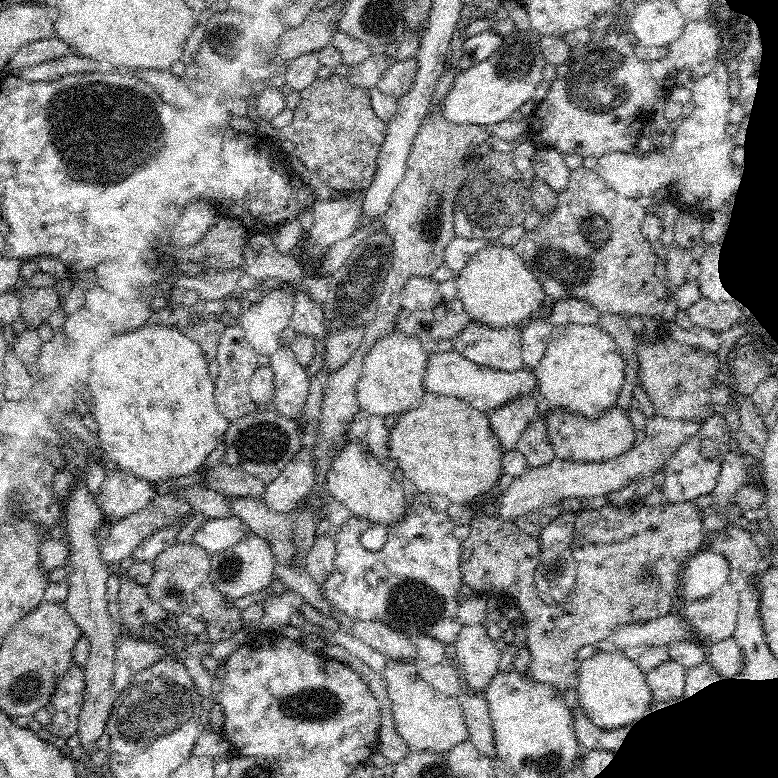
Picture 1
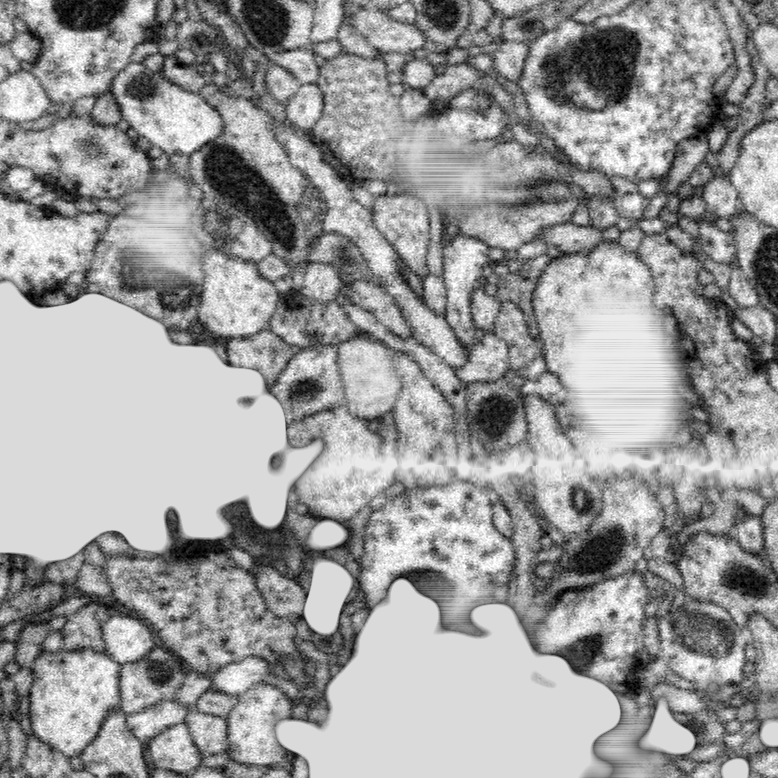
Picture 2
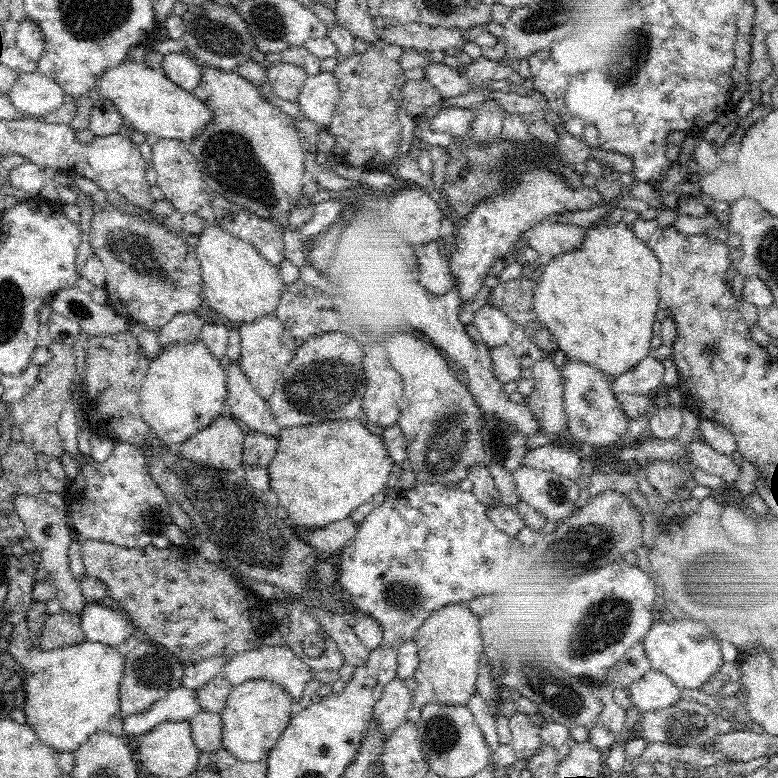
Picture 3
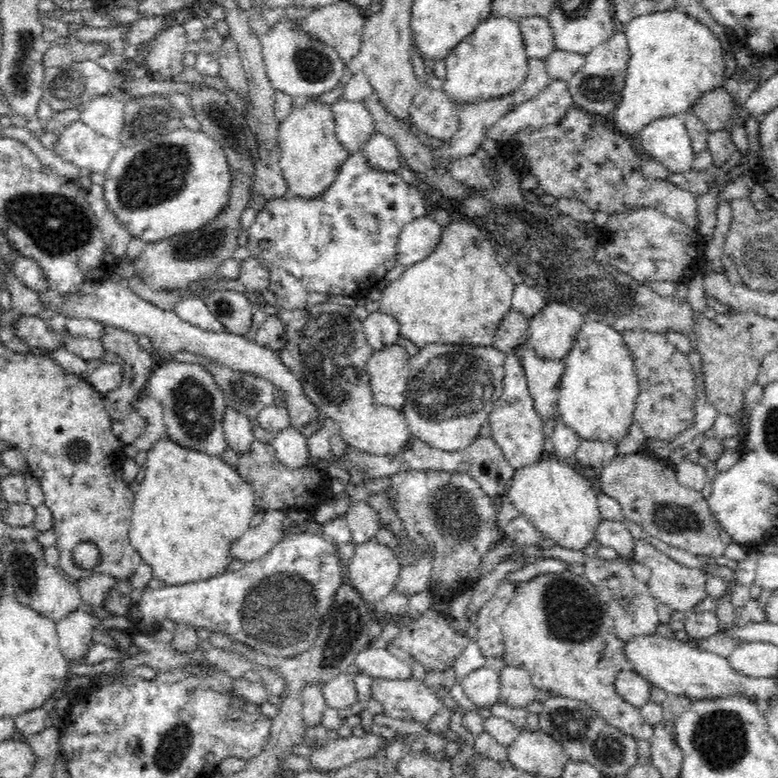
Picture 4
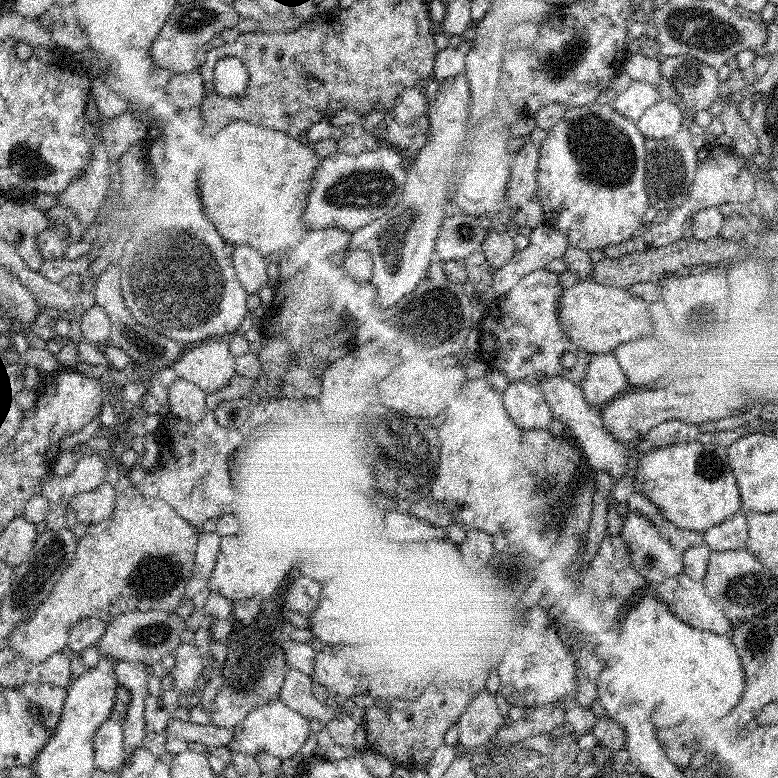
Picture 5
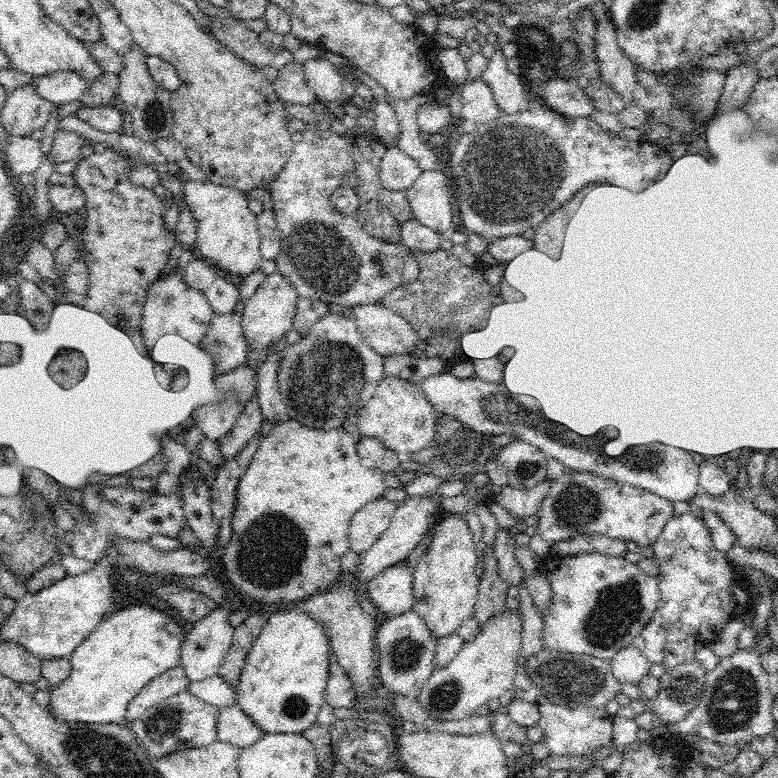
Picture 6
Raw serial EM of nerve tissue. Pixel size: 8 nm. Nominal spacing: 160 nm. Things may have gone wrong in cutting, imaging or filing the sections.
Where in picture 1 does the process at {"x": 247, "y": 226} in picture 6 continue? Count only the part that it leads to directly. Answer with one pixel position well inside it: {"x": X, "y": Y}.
{"x": 495, "y": 289}

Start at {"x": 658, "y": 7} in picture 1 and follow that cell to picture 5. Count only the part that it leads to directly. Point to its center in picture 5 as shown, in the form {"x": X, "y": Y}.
{"x": 109, "y": 754}

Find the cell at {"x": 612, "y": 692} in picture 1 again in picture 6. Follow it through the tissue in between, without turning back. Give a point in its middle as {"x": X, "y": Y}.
{"x": 282, "y": 688}

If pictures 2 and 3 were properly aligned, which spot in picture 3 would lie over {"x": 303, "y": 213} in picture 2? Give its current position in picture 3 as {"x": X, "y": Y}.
{"x": 313, "y": 213}

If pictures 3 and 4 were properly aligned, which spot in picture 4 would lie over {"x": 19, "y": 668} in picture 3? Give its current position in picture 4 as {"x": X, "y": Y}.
{"x": 736, "y": 82}

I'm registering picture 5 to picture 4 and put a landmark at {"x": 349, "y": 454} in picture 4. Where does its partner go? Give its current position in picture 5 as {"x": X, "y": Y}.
{"x": 330, "y": 352}

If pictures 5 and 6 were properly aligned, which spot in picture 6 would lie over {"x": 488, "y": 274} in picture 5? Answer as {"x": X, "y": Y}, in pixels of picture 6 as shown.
{"x": 494, "y": 497}

